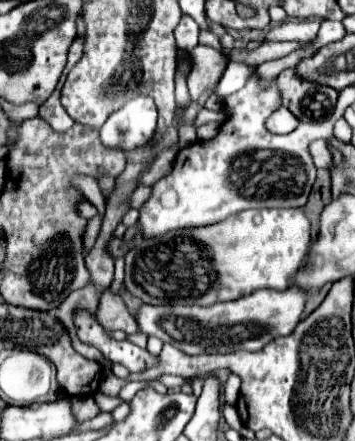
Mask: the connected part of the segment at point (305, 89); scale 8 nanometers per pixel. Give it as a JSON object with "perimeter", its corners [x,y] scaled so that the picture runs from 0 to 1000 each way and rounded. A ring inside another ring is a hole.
{"perimeter":[[[808,154],[780,177],[797,213],[797,240],[808,240],[848,277],[910,272],[938,259],[949,231],[949,204],[854,181],[831,168],[831,154]]]}

